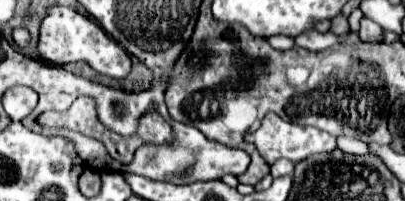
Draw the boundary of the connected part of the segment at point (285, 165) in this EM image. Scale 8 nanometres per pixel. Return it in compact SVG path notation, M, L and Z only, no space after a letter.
M282 158L282 160L276 160L276 162L270 166L270 170L272 170L272 176L274 176L274 178L288 176L288 174L294 170L294 162Z

